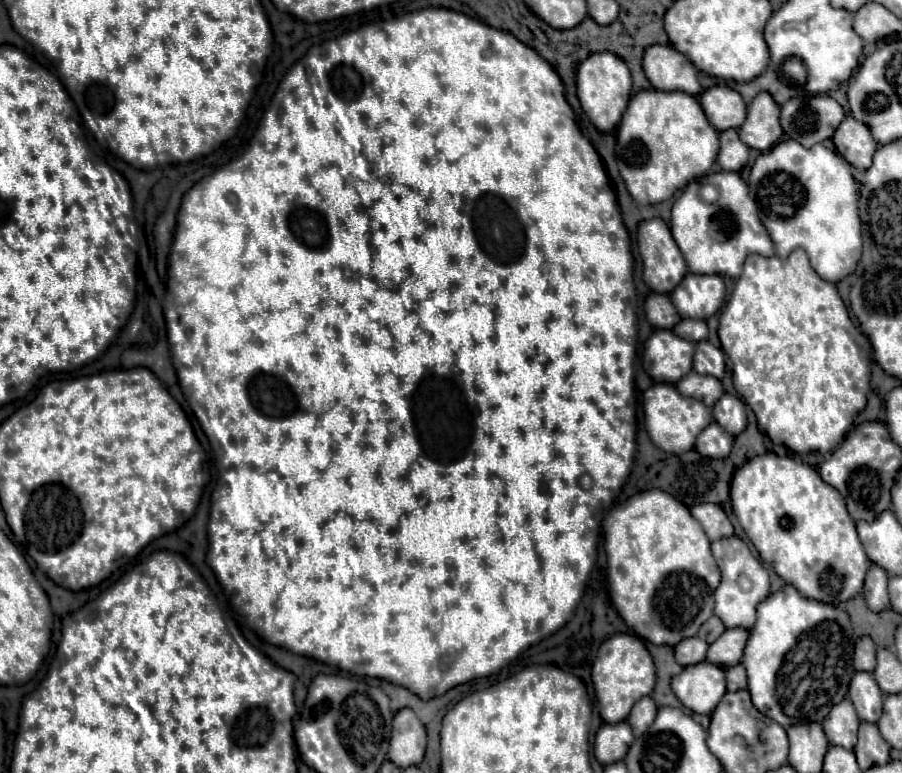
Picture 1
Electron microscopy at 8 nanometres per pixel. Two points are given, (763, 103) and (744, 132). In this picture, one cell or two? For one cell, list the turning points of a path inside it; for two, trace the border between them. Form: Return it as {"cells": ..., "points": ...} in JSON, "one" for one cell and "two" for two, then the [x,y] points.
{"cells":"one","points":[[754,119]]}

